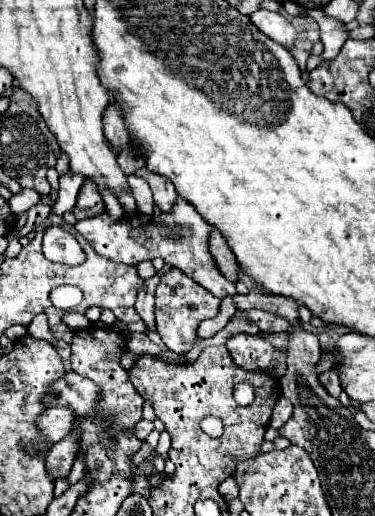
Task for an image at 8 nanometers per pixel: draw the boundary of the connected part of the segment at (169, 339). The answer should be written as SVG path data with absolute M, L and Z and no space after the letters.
M168 268L160 276L160 284L156 288L156 330L162 336L162 342L176 354L188 354L192 348L192 340L196 338L198 324L204 318L214 318L218 314L220 300L188 278L178 268Z

